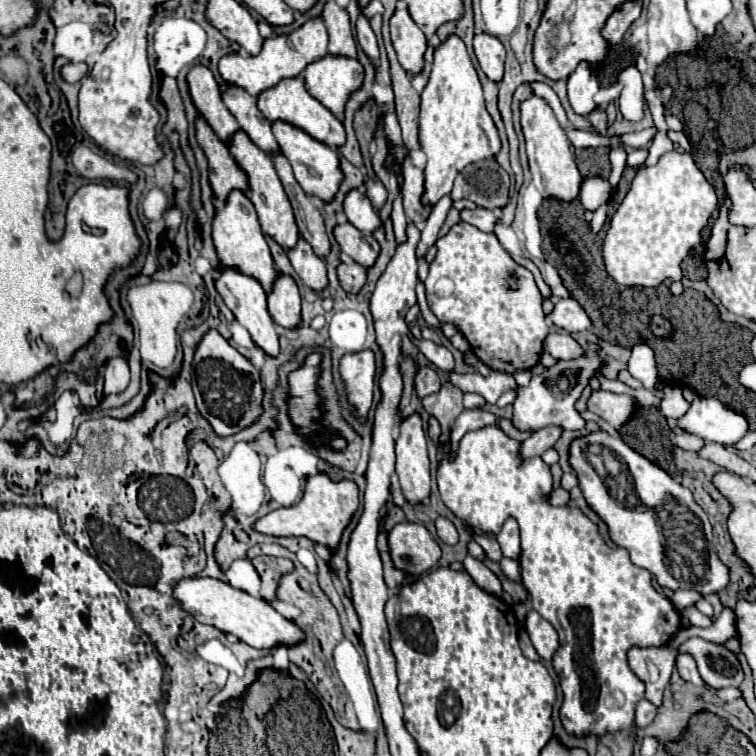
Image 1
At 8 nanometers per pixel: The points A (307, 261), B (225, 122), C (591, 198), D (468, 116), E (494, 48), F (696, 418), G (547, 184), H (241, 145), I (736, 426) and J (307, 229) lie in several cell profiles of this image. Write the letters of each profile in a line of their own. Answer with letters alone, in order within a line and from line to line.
A
B
C
D
E
F I
G
H
J

